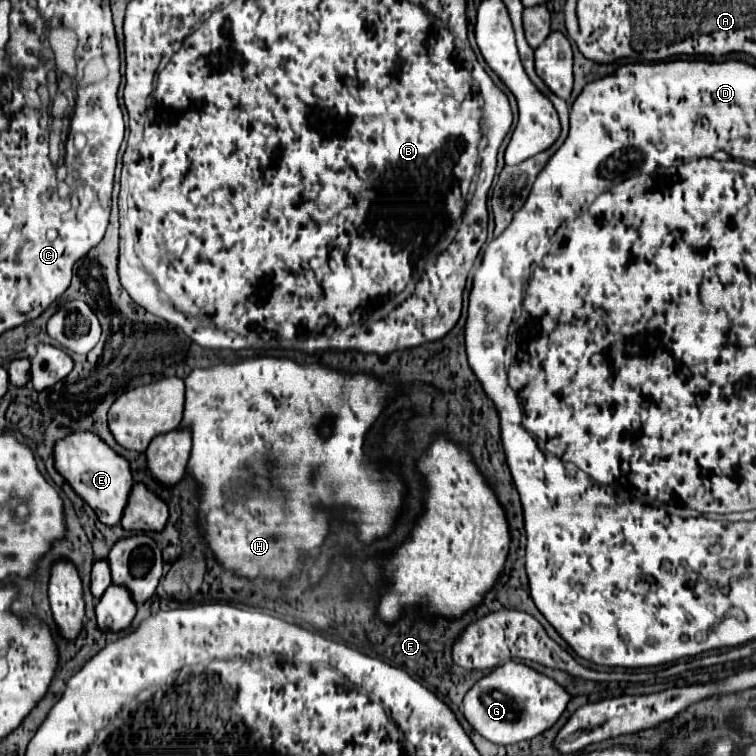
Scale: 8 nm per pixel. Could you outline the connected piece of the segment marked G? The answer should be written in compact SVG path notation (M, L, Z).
M508 661L482 677L464 697L464 717L484 739L510 745L532 739L550 729L566 709L570 695L552 679L534 669Z

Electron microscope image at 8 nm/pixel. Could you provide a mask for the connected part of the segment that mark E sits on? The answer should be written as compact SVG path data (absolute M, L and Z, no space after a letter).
M76 431L60 439L54 447L54 459L60 475L96 511L98 519L108 527L118 525L122 519L124 507L128 503L130 489L134 485L128 461L120 457L116 451L112 451L98 435L90 431Z

